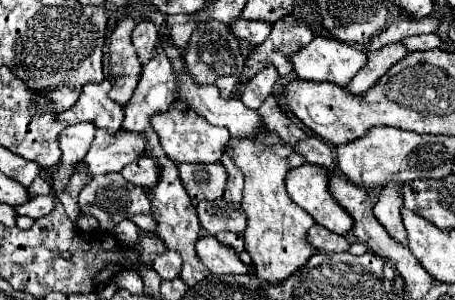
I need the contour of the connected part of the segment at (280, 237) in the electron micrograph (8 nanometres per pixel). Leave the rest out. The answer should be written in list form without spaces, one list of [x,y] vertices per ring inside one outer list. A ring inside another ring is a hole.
[[[271,93],[263,101],[257,113],[261,115],[265,131],[277,135],[283,143],[259,145],[255,139],[233,137],[227,143],[227,153],[233,159],[235,167],[245,177],[243,205],[241,205],[247,215],[247,229],[243,233],[245,249],[251,253],[257,275],[265,281],[279,283],[287,279],[287,275],[291,275],[303,263],[307,263],[307,259],[313,255],[313,247],[307,241],[305,233],[311,225],[315,225],[315,219],[311,219],[311,215],[307,215],[299,205],[295,205],[285,191],[285,175],[291,171],[287,157],[295,153],[297,143],[305,141],[309,133],[301,129],[295,121],[291,121],[291,117],[281,109],[275,93]]]

